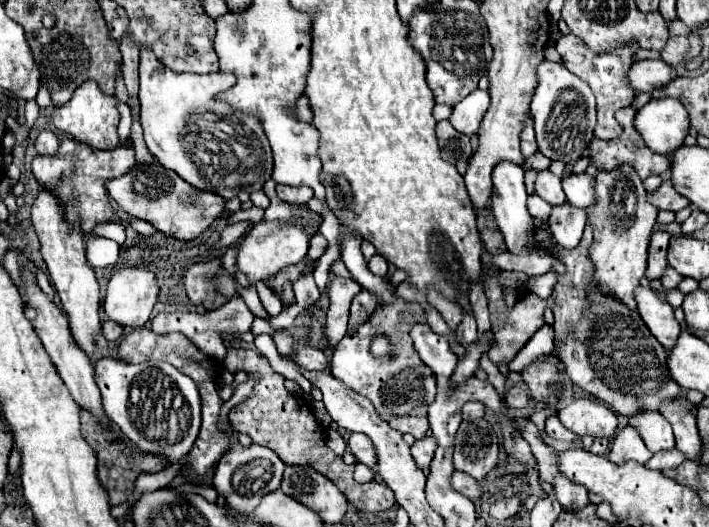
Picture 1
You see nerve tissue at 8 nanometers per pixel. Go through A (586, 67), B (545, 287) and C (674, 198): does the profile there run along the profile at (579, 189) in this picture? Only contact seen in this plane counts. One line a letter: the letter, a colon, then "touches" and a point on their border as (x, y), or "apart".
A: apart
B: apart
C: apart

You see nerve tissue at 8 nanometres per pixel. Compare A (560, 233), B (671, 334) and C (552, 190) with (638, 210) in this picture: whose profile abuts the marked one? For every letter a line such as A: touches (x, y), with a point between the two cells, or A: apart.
A: touches (587, 216)
B: touches (635, 298)
C: apart

